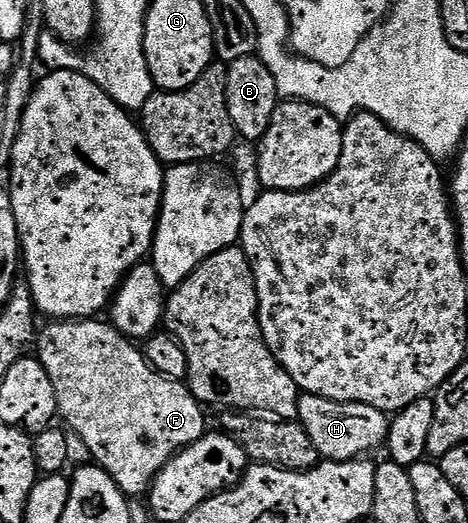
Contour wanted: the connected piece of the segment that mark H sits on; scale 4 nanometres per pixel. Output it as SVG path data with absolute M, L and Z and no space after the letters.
M302 395L297 402L297 420L307 430L315 450L325 460L356 460L368 457L369 452L380 449L389 432L390 417L375 406L366 404L340 404L327 398Z

